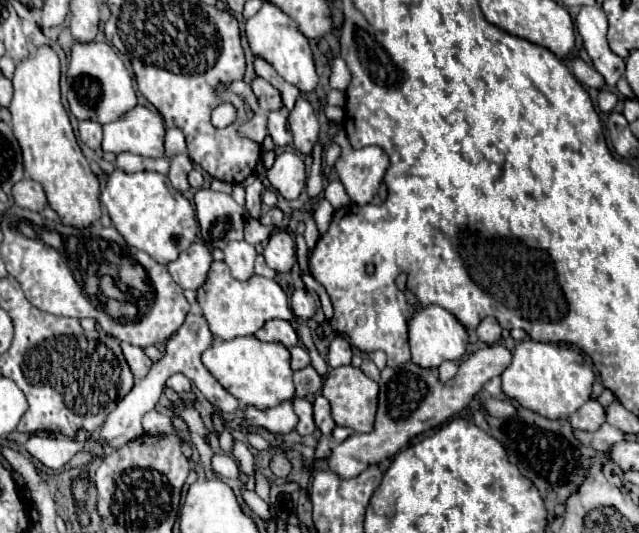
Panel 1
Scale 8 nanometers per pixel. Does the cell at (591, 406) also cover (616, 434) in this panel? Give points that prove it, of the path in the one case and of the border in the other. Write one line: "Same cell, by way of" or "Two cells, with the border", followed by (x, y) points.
Two cells, with the border (573, 429), (594, 432), (600, 429), (600, 427), (605, 422), (607, 422)

